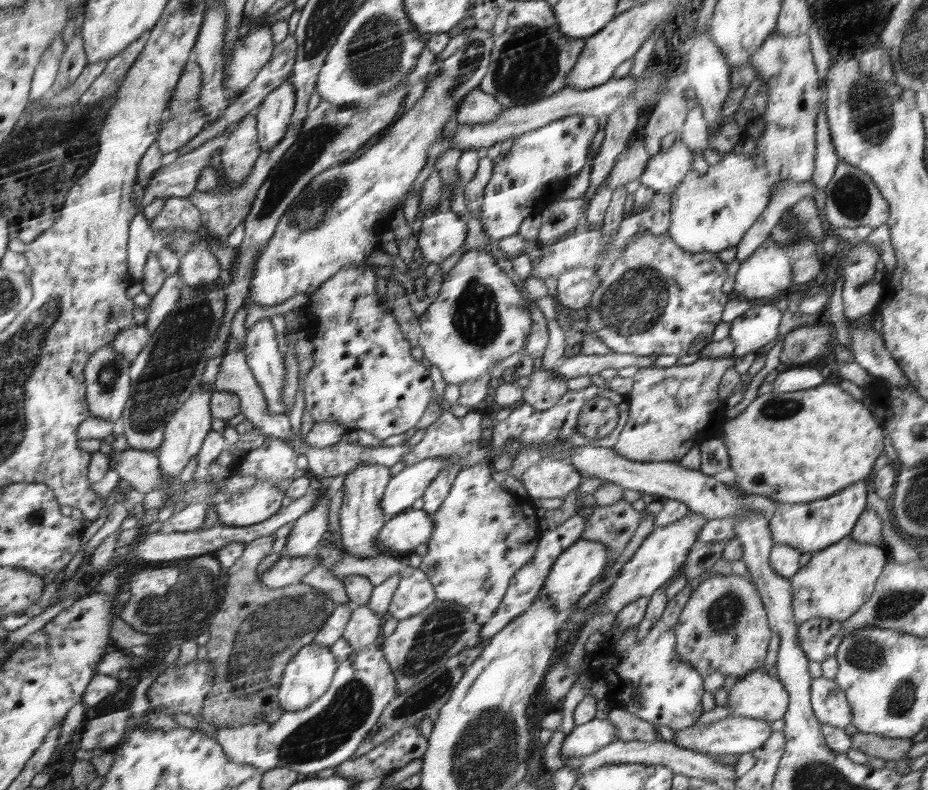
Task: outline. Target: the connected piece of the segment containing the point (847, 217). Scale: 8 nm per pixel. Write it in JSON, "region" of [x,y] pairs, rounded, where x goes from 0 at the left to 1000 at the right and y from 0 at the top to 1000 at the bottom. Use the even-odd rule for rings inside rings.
{"region":[[[918,206],[903,208],[899,224],[888,241],[888,248],[890,276],[902,289],[938,286],[942,291],[957,278],[957,254],[950,249],[938,223]]]}

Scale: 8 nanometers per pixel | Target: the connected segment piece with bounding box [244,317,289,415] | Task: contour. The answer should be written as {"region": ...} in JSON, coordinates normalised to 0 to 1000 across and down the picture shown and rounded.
{"region":[[[282,403],[269,415],[263,435],[267,463],[278,487],[282,490],[289,522],[311,524],[308,513],[304,509],[308,461],[300,443],[291,403]]]}

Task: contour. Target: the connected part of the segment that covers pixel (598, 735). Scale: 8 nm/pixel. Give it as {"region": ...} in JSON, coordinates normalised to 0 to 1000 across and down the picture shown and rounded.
{"region":[[[640,908],[637,913],[621,918],[606,937],[603,956],[610,958],[642,959],[647,948],[664,935],[664,918],[653,910]]]}

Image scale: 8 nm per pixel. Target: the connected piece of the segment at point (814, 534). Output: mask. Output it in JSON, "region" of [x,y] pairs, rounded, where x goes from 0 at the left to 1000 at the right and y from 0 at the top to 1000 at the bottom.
{"region":[[[933,608],[918,613],[918,618],[901,622],[889,632],[863,637],[839,637],[830,657],[834,690],[848,690],[863,700],[877,701],[901,690],[919,673],[925,653],[933,646]]]}

